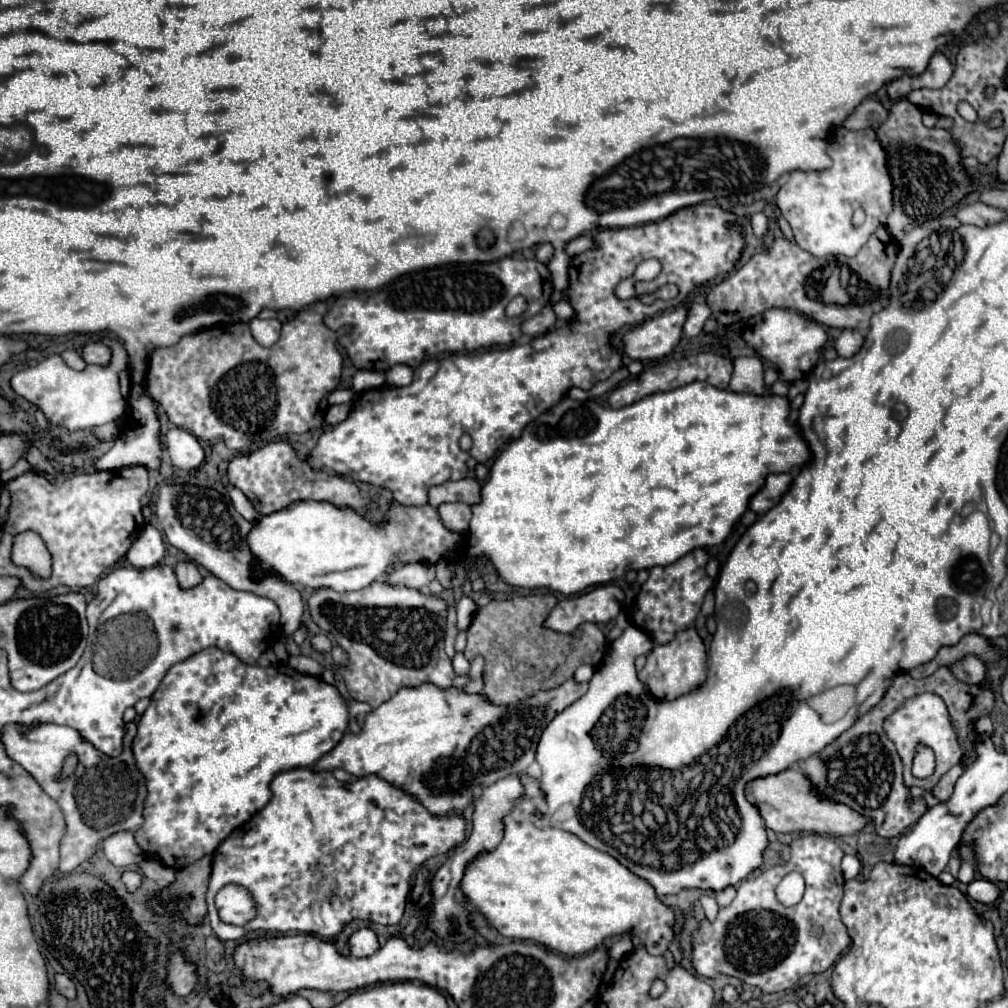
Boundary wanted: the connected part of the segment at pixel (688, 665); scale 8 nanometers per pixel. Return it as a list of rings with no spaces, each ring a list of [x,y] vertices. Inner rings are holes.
[[[686,629],[676,635],[674,641],[668,645],[656,645],[646,659],[644,669],[638,673],[642,685],[656,697],[656,699],[678,699],[690,691],[696,691],[706,681],[706,649],[702,639],[698,637],[696,629]]]

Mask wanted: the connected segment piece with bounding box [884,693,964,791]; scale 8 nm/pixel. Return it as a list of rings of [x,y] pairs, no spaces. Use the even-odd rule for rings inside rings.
[[[920,693],[920,695],[914,695],[910,699],[906,699],[902,705],[898,705],[898,709],[894,713],[890,713],[886,719],[884,719],[884,731],[888,735],[888,739],[896,745],[896,751],[902,759],[902,765],[904,765],[904,785],[908,789],[912,787],[920,787],[924,791],[932,791],[934,785],[940,781],[940,777],[952,769],[952,765],[958,765],[962,761],[962,745],[958,741],[958,733],[952,725],[952,719],[948,715],[948,709],[944,705],[944,701],[934,695],[934,693]],[[916,745],[926,745],[934,751],[934,757],[936,757],[936,771],[932,777],[928,779],[914,779],[912,773],[910,773],[910,767],[912,767],[912,759],[916,755]]]

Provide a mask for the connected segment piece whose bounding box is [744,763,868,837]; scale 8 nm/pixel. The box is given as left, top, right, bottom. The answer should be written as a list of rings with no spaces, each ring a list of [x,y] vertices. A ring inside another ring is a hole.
[[[796,763],[776,775],[756,777],[748,781],[744,793],[746,793],[746,801],[758,809],[764,827],[776,833],[810,831],[810,833],[840,837],[840,835],[852,835],[868,823],[868,819],[862,819],[862,815],[850,811],[850,807],[842,807],[840,803],[826,803],[826,799],[818,799],[818,795],[810,791],[810,783],[806,783],[806,775],[802,775],[802,769]]]

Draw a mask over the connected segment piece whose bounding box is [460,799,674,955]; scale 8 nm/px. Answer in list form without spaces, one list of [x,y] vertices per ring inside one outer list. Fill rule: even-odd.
[[[520,801],[506,817],[506,833],[502,843],[494,851],[478,853],[466,865],[460,881],[460,891],[464,893],[466,901],[478,907],[478,911],[494,929],[498,929],[500,935],[510,939],[530,939],[564,955],[594,951],[606,937],[614,937],[624,931],[642,937],[642,943],[650,955],[662,955],[674,937],[672,909],[656,897],[654,889],[644,879],[636,877],[608,853],[596,851],[568,831],[536,827],[530,817],[538,813],[540,809],[532,801]]]

